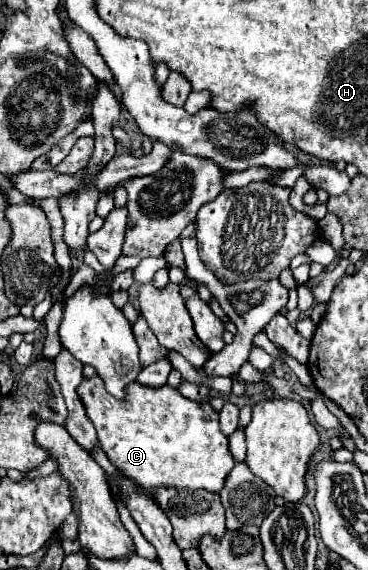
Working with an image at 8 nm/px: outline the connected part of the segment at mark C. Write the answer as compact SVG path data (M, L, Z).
M84 377L78 387L78 397L86 409L86 417L94 423L96 433L100 437L100 447L112 465L124 475L126 479L134 481L144 489L152 487L186 487L186 489L206 489L206 491L220 491L226 475L236 465L232 455L228 453L228 439L220 431L218 413L206 401L192 401L180 395L178 389L164 385L164 387L146 387L140 383L128 383L126 399L114 399L102 385L98 377Z

